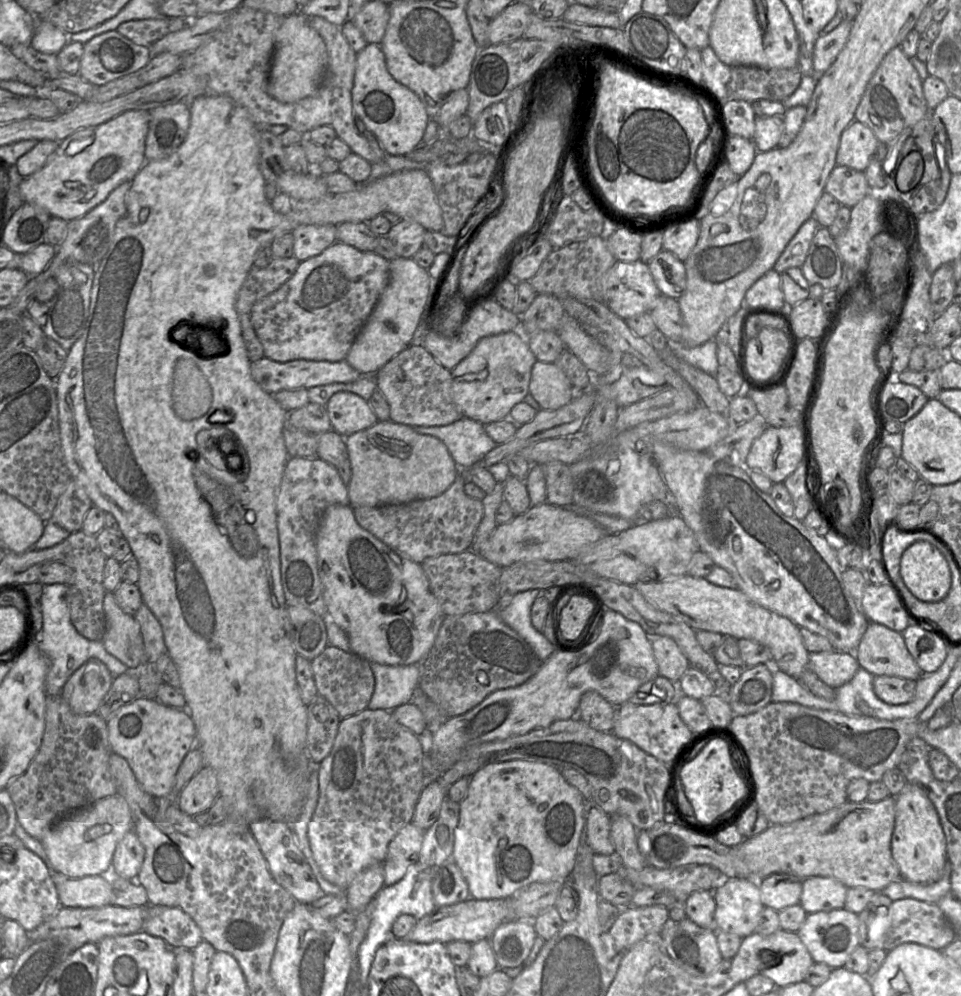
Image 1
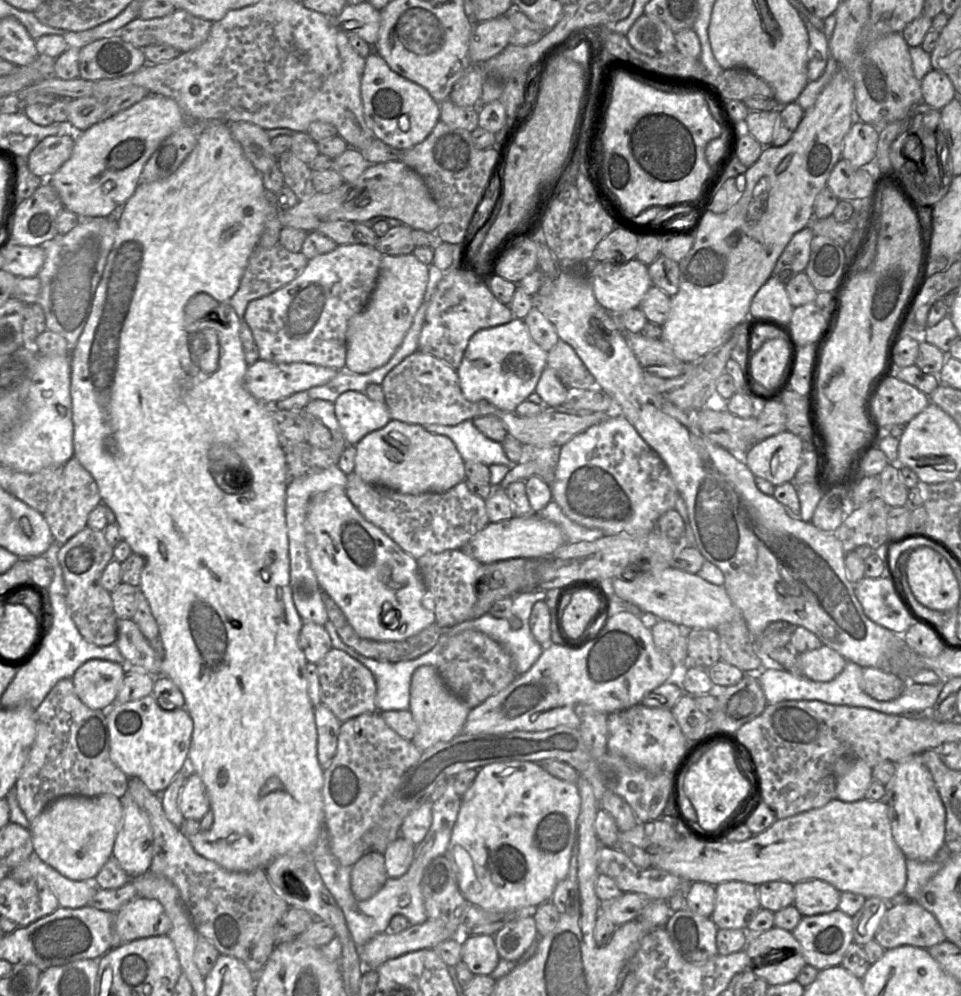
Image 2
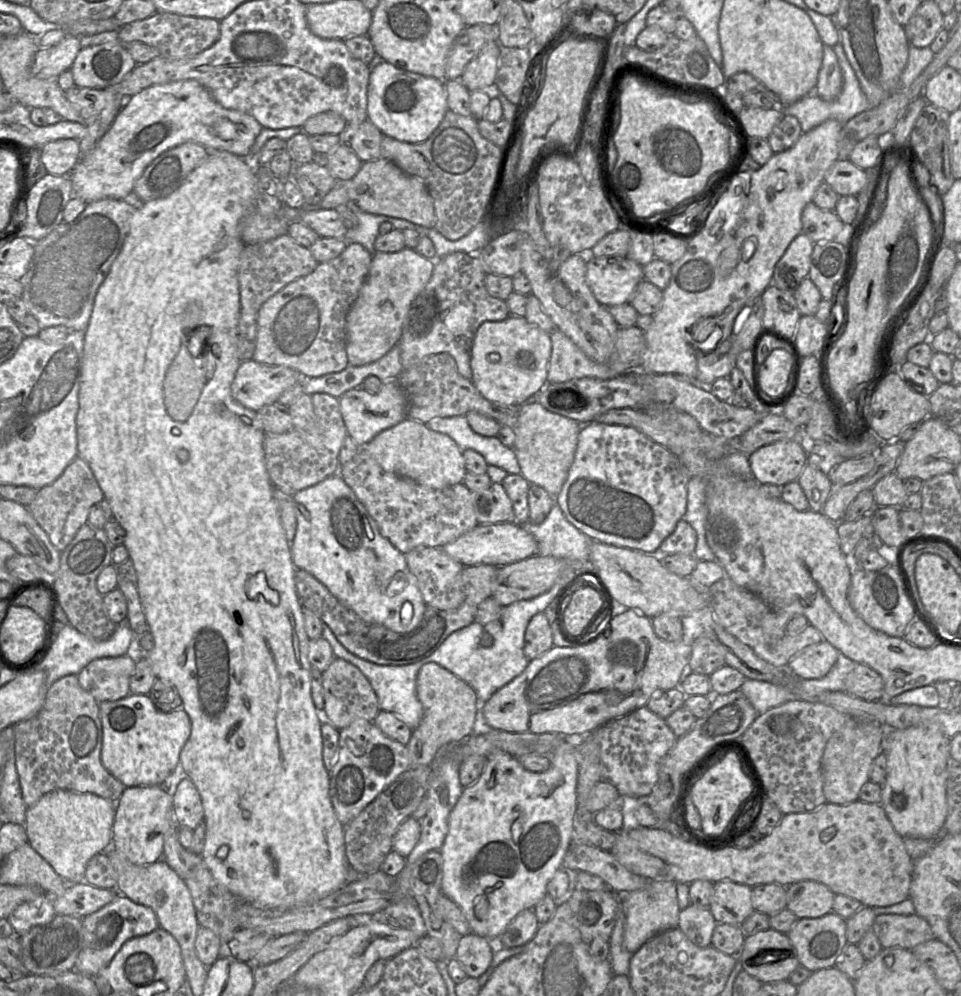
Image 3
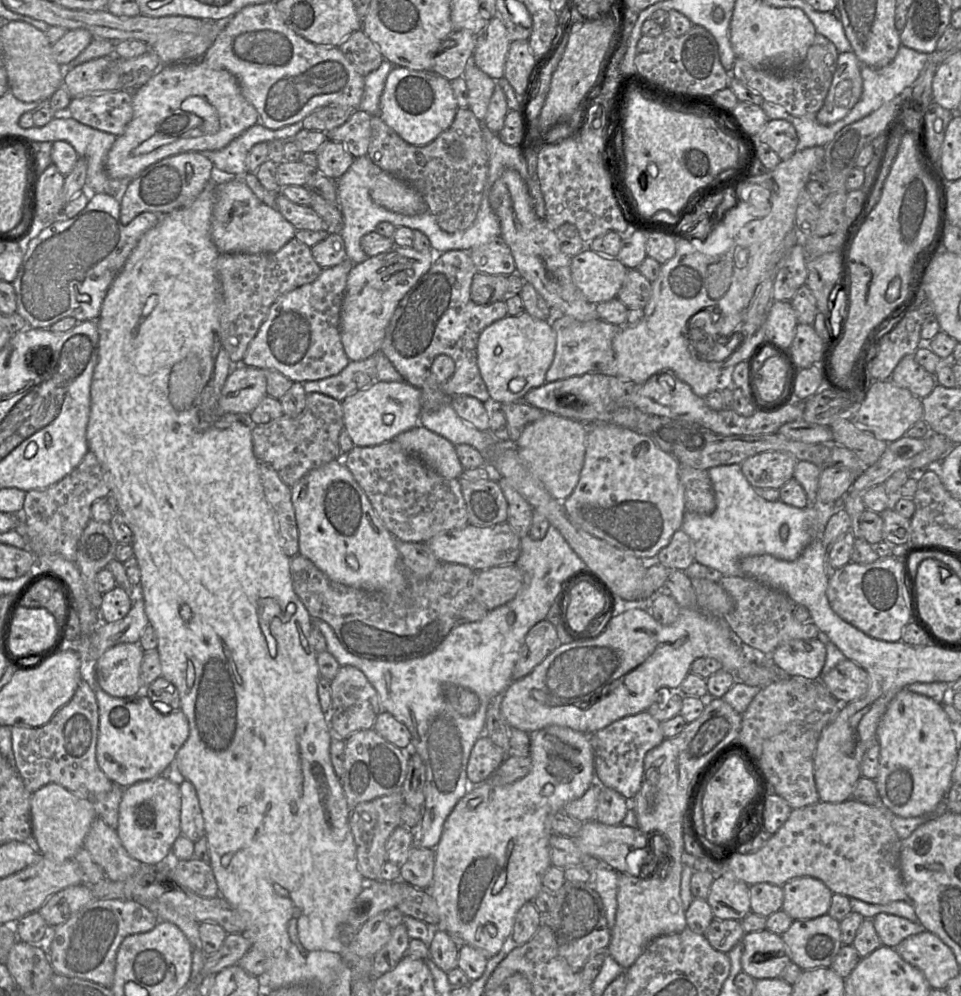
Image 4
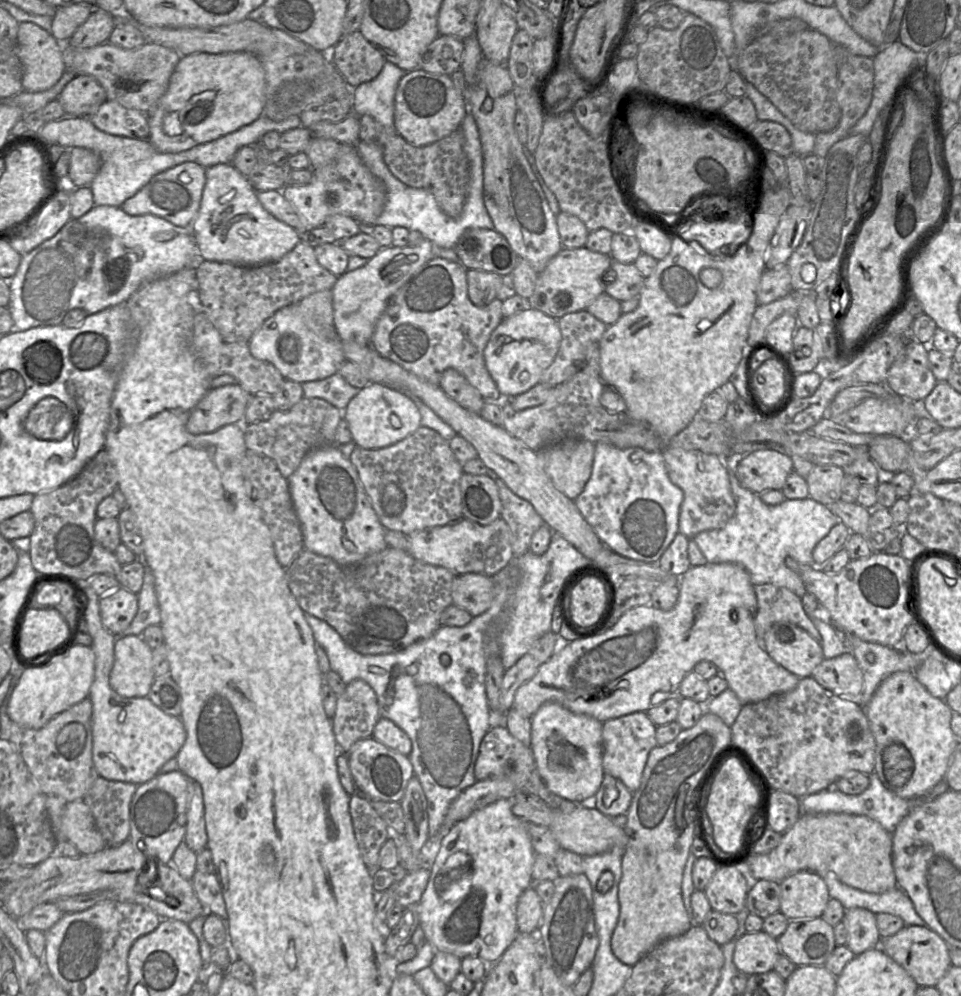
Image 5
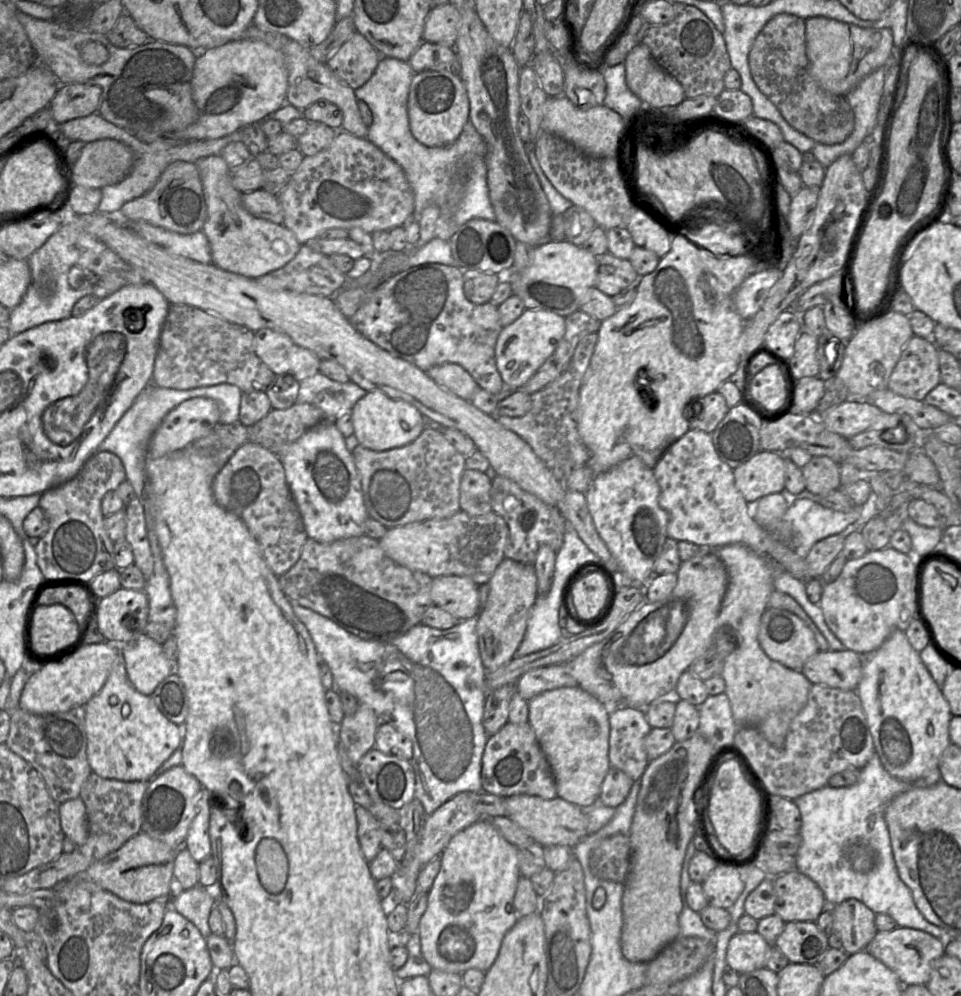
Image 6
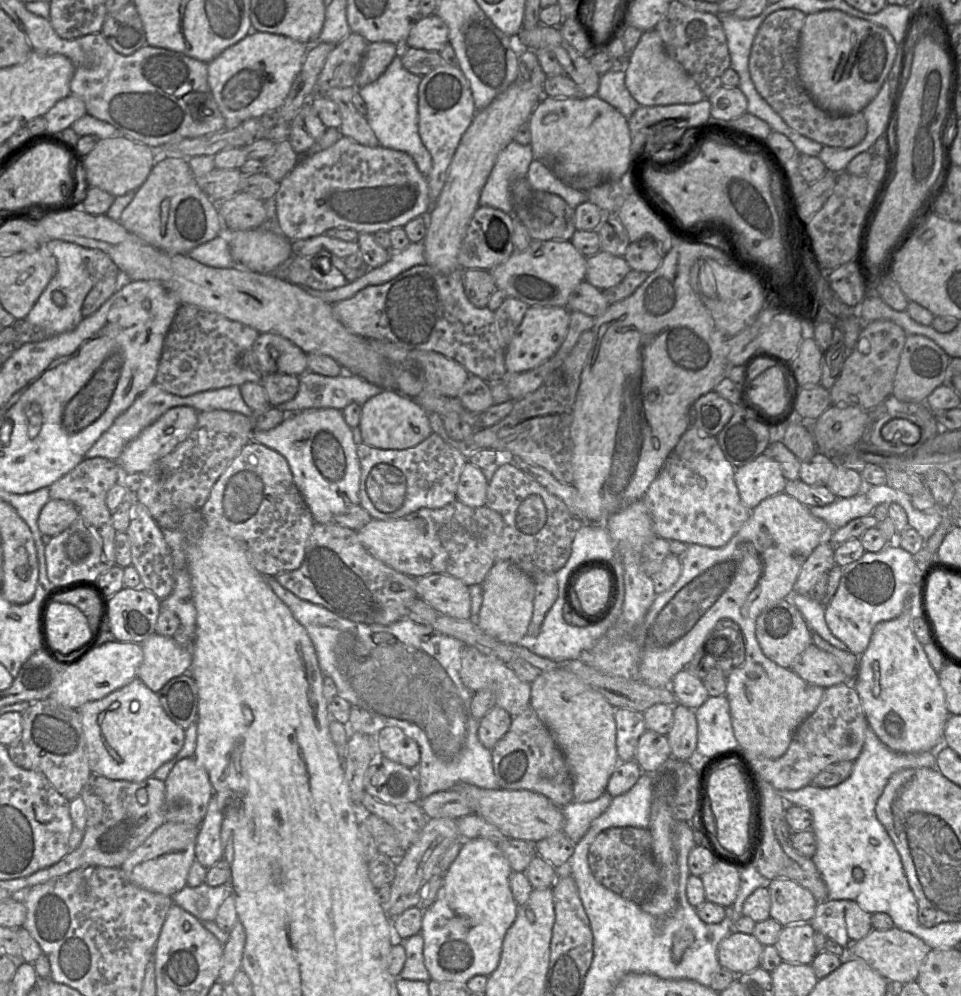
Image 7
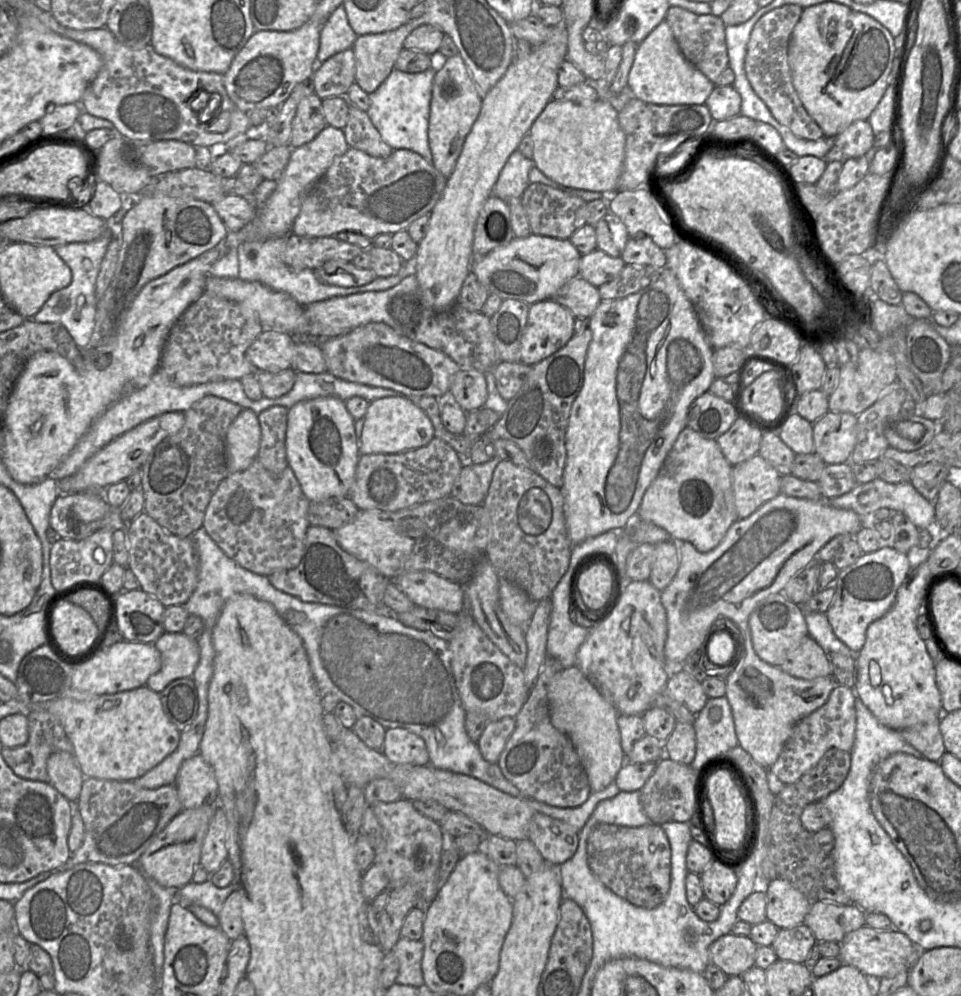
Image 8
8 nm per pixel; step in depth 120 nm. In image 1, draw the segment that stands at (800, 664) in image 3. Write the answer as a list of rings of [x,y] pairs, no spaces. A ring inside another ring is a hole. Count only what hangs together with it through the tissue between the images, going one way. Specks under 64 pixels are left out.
[[[836,650],[809,653],[808,669],[832,688],[838,688],[849,682],[859,667],[854,653]]]

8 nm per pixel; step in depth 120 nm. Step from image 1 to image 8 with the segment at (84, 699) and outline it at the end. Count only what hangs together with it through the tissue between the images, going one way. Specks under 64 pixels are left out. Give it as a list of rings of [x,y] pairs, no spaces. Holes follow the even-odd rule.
[[[164,632],[155,642],[155,648],[161,656],[161,668],[158,672],[151,675],[146,686],[153,691],[160,693],[165,687],[174,680],[180,678],[191,678],[199,661],[200,650],[197,639],[186,636],[183,632],[168,633]]]

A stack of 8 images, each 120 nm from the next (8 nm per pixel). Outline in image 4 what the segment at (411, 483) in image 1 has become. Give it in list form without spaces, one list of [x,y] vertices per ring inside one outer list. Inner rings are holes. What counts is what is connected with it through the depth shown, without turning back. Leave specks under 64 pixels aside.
[[[417,425],[393,440],[401,448],[419,458],[428,468],[446,479],[459,479],[464,468],[455,446],[446,438]]]

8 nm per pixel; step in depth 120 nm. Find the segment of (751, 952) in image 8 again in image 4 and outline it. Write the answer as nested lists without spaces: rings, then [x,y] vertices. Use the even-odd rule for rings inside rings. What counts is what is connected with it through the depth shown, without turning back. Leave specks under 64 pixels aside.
[[[767,929],[745,933],[742,944],[741,967],[754,980],[780,977],[791,961],[781,935]]]

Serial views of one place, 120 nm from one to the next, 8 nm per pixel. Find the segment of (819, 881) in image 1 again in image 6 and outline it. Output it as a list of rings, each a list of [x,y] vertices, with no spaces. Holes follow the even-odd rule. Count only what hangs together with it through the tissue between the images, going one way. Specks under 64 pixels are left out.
[[[792,870],[773,879],[775,914],[787,922],[815,922],[828,907],[822,890],[809,877]]]

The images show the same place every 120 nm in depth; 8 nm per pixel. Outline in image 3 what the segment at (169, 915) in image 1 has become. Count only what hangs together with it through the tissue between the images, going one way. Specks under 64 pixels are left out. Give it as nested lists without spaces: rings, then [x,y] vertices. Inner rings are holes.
[[[118,893],[112,902],[82,918],[80,952],[74,970],[94,978],[111,962],[127,940],[147,935],[158,927],[157,916],[150,907],[135,903]]]

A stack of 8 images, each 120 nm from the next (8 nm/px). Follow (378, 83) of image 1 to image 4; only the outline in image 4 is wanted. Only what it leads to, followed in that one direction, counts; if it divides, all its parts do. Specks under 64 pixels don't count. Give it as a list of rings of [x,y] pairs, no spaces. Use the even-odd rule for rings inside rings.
[[[394,67],[380,98],[379,117],[409,144],[425,146],[451,126],[458,108],[451,81],[432,70]]]

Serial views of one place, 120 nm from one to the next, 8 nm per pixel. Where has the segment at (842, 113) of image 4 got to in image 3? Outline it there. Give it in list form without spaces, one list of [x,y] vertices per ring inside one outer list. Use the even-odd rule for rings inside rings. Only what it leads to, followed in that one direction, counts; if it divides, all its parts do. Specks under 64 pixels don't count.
[[[823,46],[823,58],[818,72],[815,93],[825,101],[835,99],[842,91],[843,76],[833,48]]]

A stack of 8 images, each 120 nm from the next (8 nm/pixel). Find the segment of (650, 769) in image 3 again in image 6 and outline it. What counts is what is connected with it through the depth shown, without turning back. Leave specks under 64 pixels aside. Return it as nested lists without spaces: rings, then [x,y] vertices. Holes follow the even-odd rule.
[[[618,707],[609,716],[609,762],[634,781],[641,779],[649,759],[644,739],[652,727],[647,721],[645,709]]]

